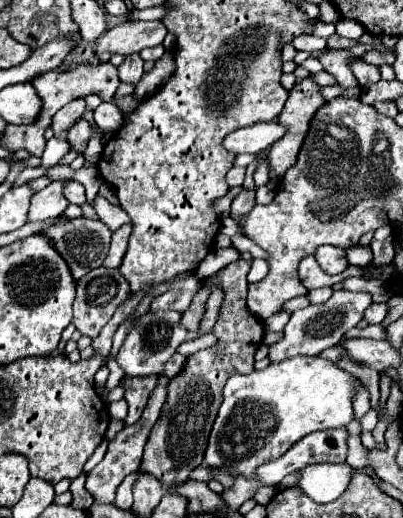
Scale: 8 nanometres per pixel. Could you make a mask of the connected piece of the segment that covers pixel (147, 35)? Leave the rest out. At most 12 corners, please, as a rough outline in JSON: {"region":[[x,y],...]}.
{"region":[[160,20],[122,22],[96,44],[102,62],[162,44]]}

